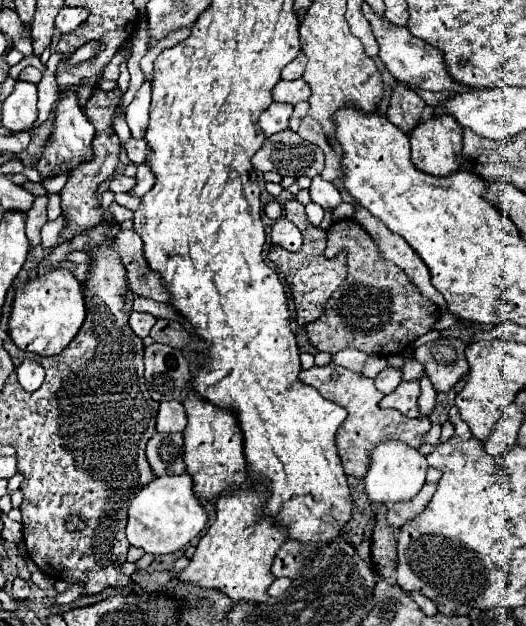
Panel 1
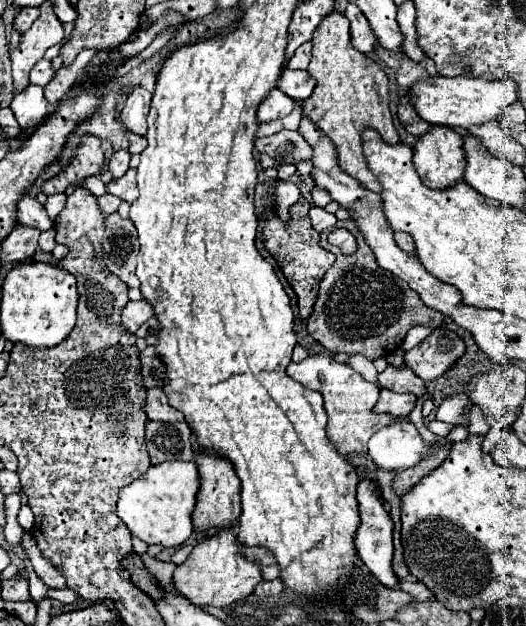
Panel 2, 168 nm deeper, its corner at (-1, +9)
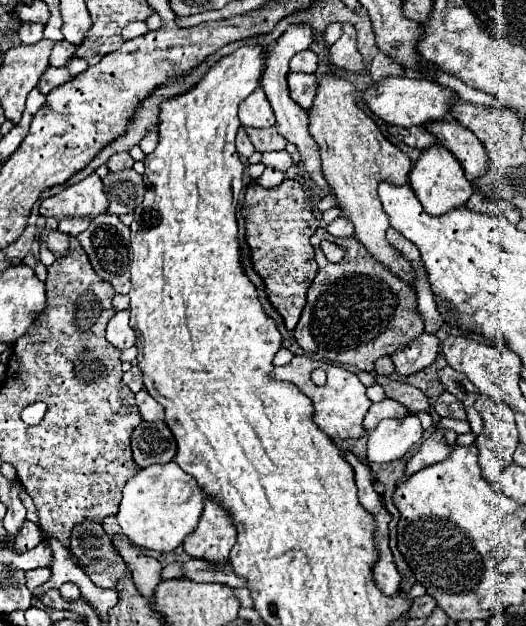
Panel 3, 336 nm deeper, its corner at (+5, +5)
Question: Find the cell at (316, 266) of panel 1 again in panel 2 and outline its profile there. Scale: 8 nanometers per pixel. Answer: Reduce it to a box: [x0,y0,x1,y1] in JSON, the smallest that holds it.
[262,197,334,319]

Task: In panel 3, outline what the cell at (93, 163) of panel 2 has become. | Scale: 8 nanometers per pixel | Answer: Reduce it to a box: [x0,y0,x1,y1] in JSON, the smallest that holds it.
[40,173,108,219]

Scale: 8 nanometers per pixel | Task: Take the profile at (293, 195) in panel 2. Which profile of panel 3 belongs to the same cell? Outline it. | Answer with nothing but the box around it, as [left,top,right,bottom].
[256,167,286,187]

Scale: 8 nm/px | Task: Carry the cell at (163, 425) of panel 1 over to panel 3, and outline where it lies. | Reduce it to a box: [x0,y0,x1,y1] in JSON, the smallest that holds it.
[136,389,164,421]

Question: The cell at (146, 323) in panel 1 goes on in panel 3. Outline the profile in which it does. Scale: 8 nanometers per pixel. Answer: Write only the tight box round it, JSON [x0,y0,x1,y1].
[106,309,136,349]

